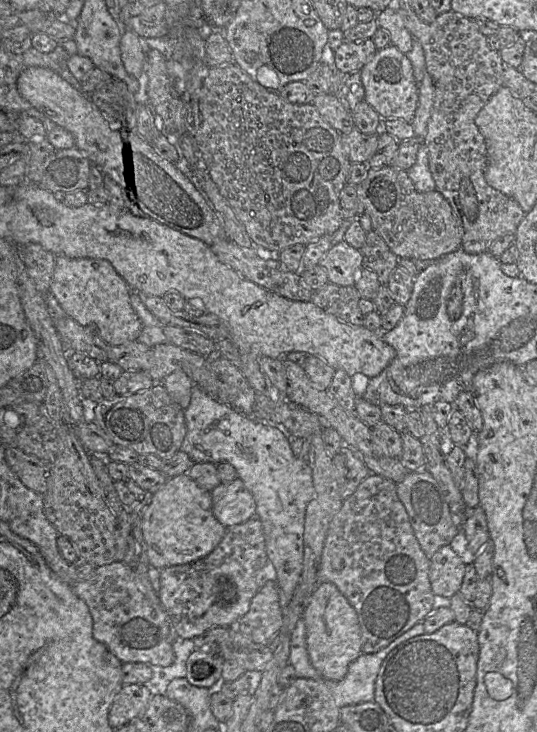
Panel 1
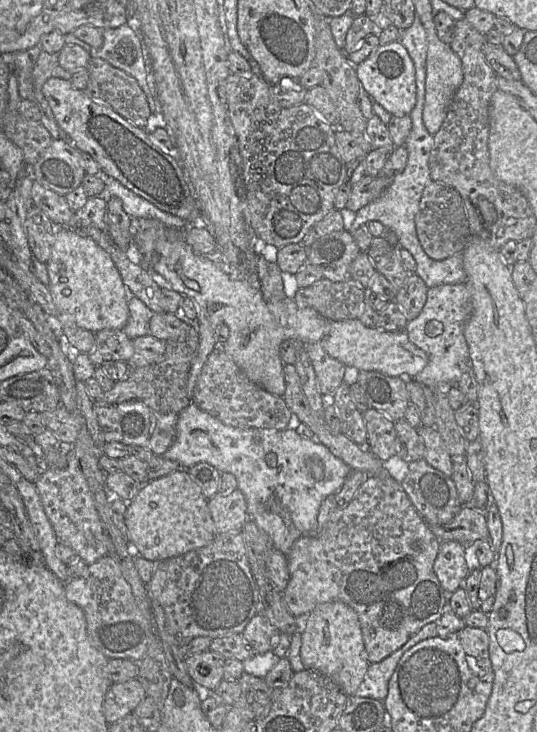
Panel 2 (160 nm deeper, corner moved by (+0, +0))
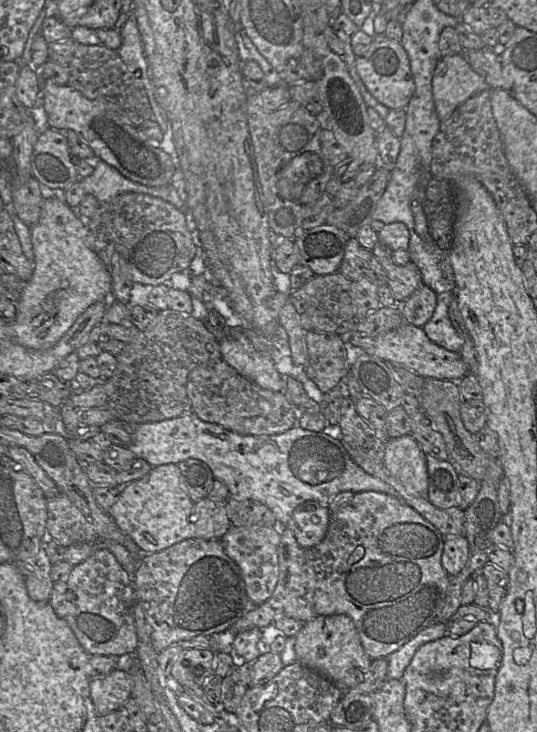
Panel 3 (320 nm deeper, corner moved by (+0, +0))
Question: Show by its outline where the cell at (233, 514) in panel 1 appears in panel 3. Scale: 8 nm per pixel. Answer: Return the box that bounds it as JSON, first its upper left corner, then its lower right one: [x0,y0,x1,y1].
[190,498,233,541]

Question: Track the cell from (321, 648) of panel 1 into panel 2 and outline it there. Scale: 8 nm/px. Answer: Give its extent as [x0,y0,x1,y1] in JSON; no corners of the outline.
[297,601,370,696]

